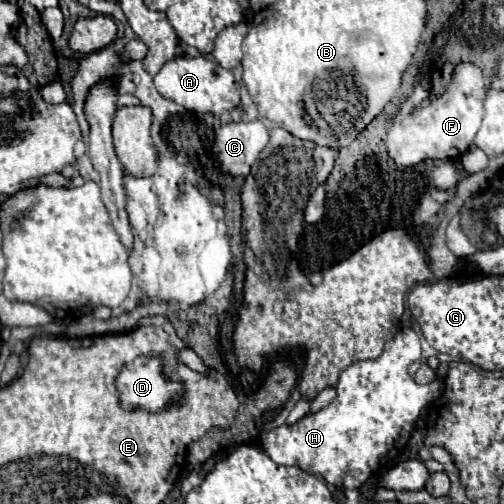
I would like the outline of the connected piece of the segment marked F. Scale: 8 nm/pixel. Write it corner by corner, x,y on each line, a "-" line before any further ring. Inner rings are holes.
470,62
458,64
452,82
448,84
442,96
432,98
426,108
412,112
410,116
396,122
388,130
386,138
388,156
400,168
410,168
424,160
454,160
462,156
474,142
476,132
480,130
484,118
484,96
486,96
486,82
482,70

